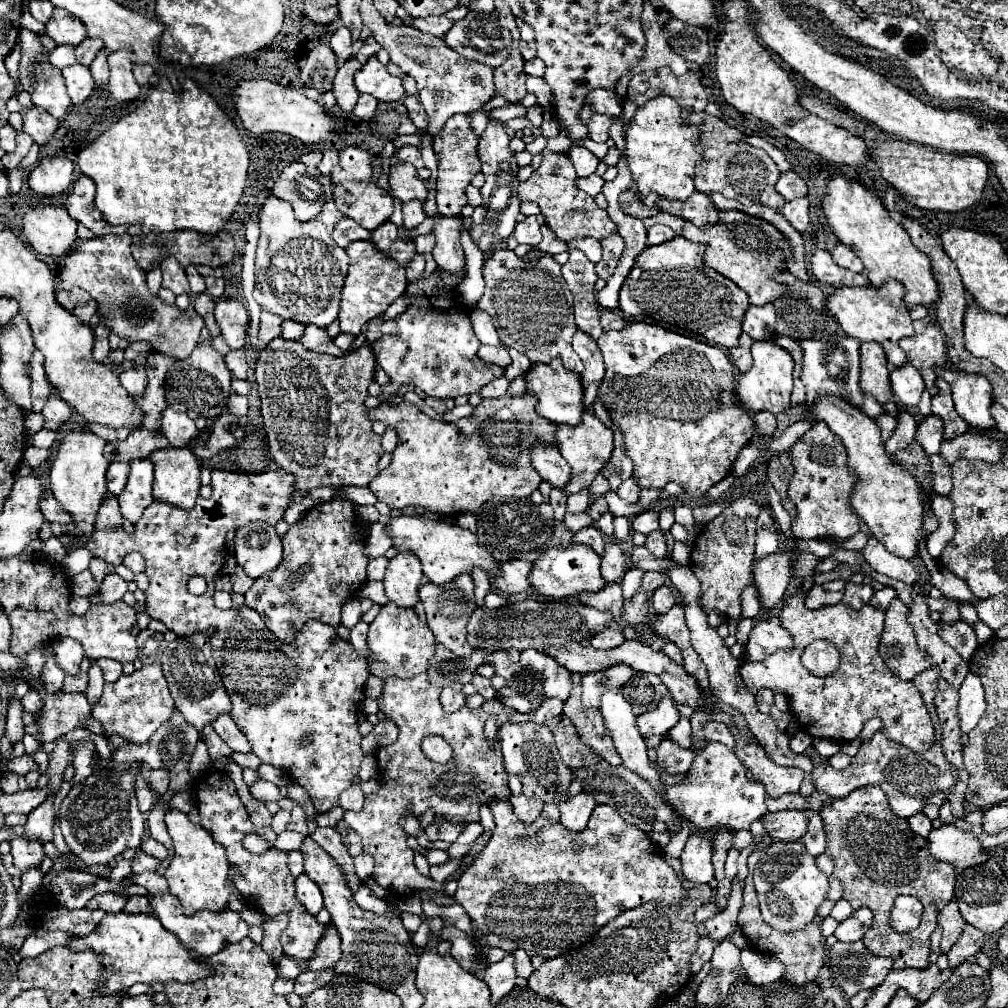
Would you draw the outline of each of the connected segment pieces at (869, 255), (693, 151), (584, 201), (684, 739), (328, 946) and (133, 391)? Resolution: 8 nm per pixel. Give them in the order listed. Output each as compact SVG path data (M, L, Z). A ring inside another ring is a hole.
M834 174L826 184L826 194L822 200L822 212L828 220L832 234L846 246L850 246L868 270L870 286L878 288L888 278L904 284L904 302L908 308L916 304L930 306L938 300L938 284L930 274L930 258L910 242L908 232L890 218L888 210L882 206L880 198L870 192L860 182L852 182L840 174Z
M658 96L644 106L636 110L632 120L628 122L628 128L624 132L624 156L626 164L632 172L634 182L638 184L638 190L642 196L648 196L650 192L656 192L662 198L674 198L674 200L686 200L694 192L694 160L698 160L698 128L690 128L680 116L680 106L670 96Z
M544 150L542 158L544 160L542 160L540 168L534 170L526 182L518 184L520 200L534 200L540 206L540 212L544 214L546 224L564 242L574 240L578 236L592 236L596 240L602 240L610 234L616 234L616 224L608 218L606 210L600 210L596 206L594 198L576 186L576 172L574 172L574 166L572 166L568 154Z
M680 718L680 722L664 736L666 740L678 744L680 748L692 748L692 730L690 730L690 720Z
M330 924L330 928L326 930L326 934L322 936L322 940L318 944L318 952L306 964L310 970L322 972L322 970L332 970L332 966L338 960L340 960L340 936L338 936L338 930L334 928L334 924Z
M144 366L122 372L120 374L120 384L126 388L126 392L130 396L140 396L146 388L146 370L144 370Z

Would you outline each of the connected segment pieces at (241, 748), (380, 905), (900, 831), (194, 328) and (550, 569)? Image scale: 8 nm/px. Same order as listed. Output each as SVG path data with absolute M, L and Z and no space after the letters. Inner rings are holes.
M222 714L218 716L218 720L214 720L212 728L218 732L218 736L236 752L250 752L252 746L246 740L244 732L234 724L234 720L230 718L230 714Z
M366 886L360 888L358 892L354 892L354 900L356 900L356 904L358 904L360 908L370 910L370 912L374 912L374 914L378 914L378 916L382 916L382 914L386 914L386 912L390 910L390 904L388 904L386 900L382 900L382 898L374 896Z
M860 788L860 790L850 792L844 798L832 798L828 804L824 804L820 808L820 816L822 816L822 824L826 830L826 838L828 838L826 852L834 862L834 878L842 882L842 890L844 890L842 898L848 900L854 910L860 906L868 906L874 912L874 924L862 938L864 944L868 946L868 950L878 956L892 958L894 970L926 968L930 964L928 962L930 934L936 928L936 914L938 914L940 906L948 904L954 898L954 870L950 868L950 864L942 864L942 862L934 860L934 856L930 856L930 852L926 848L926 840L916 836L910 830L908 820L898 818L898 816L894 816L894 812L890 812L890 806L886 804L886 796L880 788ZM900 894L914 896L924 906L922 924L908 934L898 934L888 924L892 904L894 904L896 896L900 896Z
M128 234L80 240L74 252L64 258L60 286L64 290L78 286L86 290L98 304L106 304L104 326L116 336L126 338L128 342L148 342L154 352L184 360L196 348L204 320L192 304L186 310L180 310L176 304L164 304L156 294L150 294L146 286L146 272L138 268L130 246L132 238Z
M568 544L564 546L556 546L546 550L534 564L530 570L530 584L532 588L542 594L542 596L552 596L552 598L566 598L566 596L576 596L580 592L598 592L602 590L602 586L606 584L600 576L600 556L590 548L590 546L582 546L582 544Z

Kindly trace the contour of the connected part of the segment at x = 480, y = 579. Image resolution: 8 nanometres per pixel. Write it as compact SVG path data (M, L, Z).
M474 568L474 572L472 572L472 578L474 578L474 586L476 586L476 604L478 604L478 608L482 606L482 600L484 600L484 596L490 592L490 582L488 582L488 574L484 574L482 572L482 568Z

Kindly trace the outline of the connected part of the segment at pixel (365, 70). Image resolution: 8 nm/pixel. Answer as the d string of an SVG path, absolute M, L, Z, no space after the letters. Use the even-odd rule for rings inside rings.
M372 56L362 66L362 70L354 74L354 84L358 92L370 94L382 102L396 102L396 100L402 100L406 94L402 80L396 76L390 76L386 66L380 64L376 56Z

